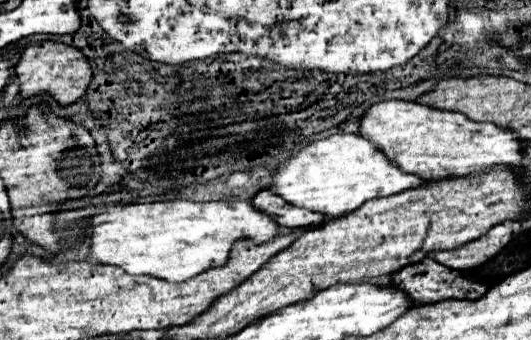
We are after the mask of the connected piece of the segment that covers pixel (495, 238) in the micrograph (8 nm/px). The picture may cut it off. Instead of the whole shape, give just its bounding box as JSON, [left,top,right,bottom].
[435,225,513,269]

